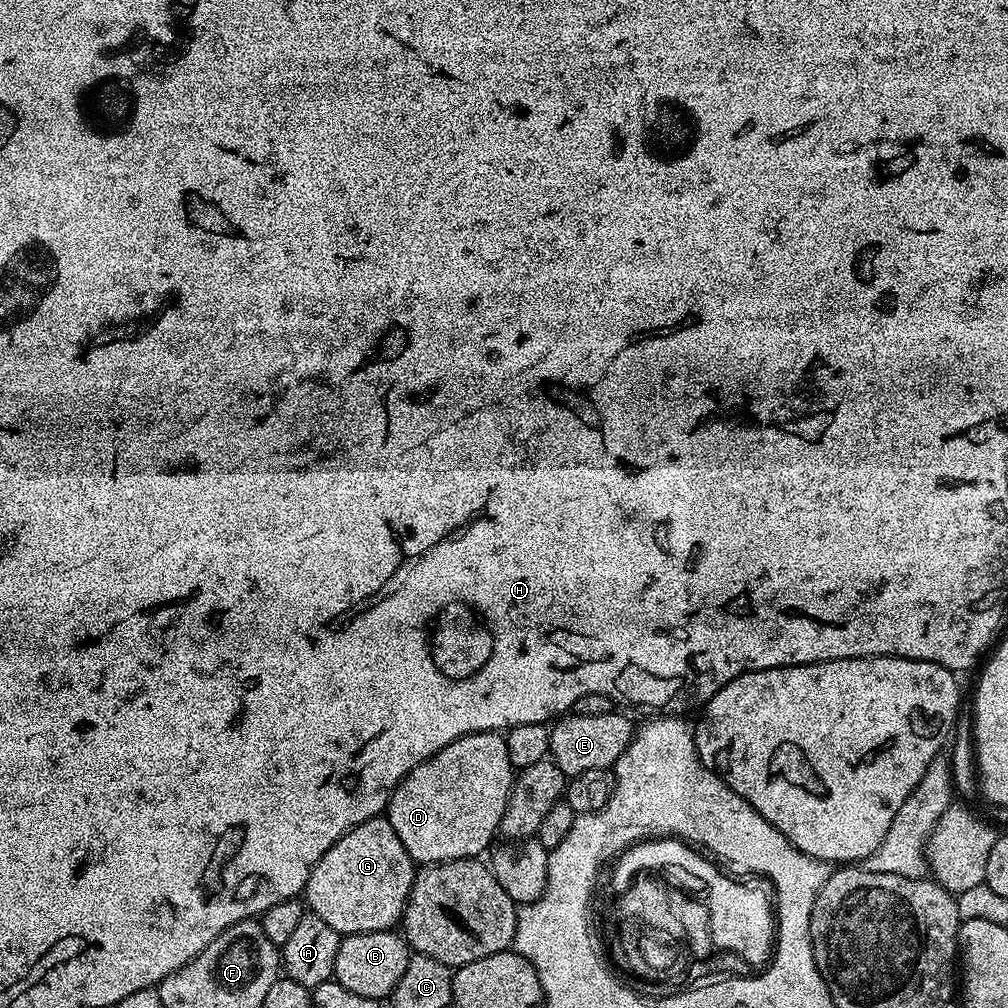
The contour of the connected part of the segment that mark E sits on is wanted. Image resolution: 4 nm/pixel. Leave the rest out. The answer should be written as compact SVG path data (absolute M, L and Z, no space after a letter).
M620 710L589 716L565 714L551 725L548 750L551 759L564 771L565 777L571 778L586 770L611 769L632 741L633 735L634 724L631 724Z

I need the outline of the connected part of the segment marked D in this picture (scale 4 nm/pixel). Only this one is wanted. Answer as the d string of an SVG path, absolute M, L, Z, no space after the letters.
M475 732L450 742L450 746L438 750L438 754L414 766L414 770L410 770L410 774L406 774L403 782L392 791L386 818L417 865L476 858L492 839L497 839L502 814L506 814L506 802L512 793L513 779L514 769L510 754L506 754L504 736L500 732Z

